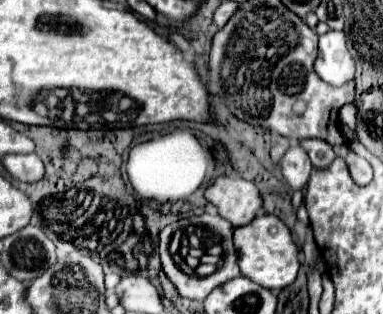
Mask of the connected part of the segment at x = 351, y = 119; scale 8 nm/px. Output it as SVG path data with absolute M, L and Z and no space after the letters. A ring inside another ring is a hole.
M349 103L349 105L343 105L343 107L341 107L341 113L339 113L339 117L341 117L341 121L343 121L347 127L355 129L357 109L355 109L355 105L353 105L353 103Z

